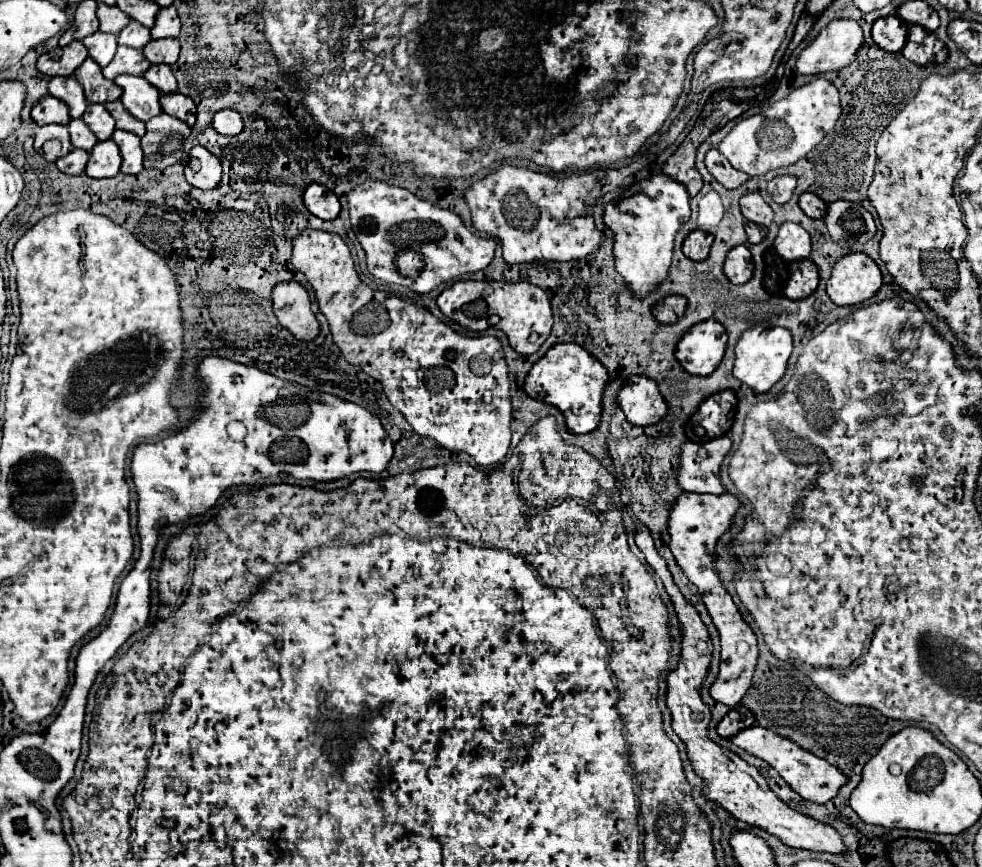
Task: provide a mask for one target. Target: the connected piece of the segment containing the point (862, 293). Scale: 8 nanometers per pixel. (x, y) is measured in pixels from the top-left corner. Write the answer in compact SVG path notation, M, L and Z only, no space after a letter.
M851 252L835 262L827 282L827 294L837 306L859 304L877 294L881 272L863 252Z

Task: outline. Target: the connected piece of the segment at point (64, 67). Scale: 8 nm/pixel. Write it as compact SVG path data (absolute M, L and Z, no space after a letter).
M71 42L65 48L55 48L41 54L37 60L37 70L45 76L71 76L77 66L87 58L87 48L81 42Z

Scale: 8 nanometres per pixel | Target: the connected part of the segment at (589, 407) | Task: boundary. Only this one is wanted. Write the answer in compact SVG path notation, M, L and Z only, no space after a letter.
M555 344L547 350L543 358L539 358L529 370L523 390L533 400L551 404L559 408L565 416L567 430L571 434L587 434L599 426L601 420L601 396L605 390L609 376L603 364L593 358L579 344Z

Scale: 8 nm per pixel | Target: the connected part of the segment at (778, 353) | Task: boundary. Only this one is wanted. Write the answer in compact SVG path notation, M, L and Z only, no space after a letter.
M753 326L749 330L745 330L737 344L735 344L735 366L733 366L733 374L737 380L741 380L743 384L751 386L755 392L767 392L777 380L781 380L781 376L785 374L787 368L787 360L791 356L793 350L793 338L791 332L783 326L775 326L775 328L763 328L763 326Z

